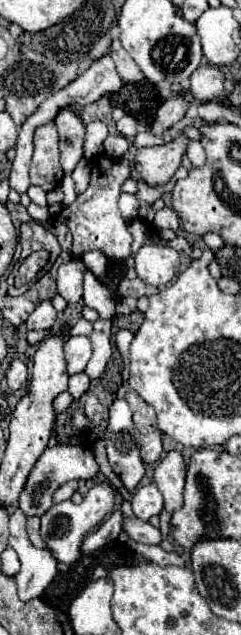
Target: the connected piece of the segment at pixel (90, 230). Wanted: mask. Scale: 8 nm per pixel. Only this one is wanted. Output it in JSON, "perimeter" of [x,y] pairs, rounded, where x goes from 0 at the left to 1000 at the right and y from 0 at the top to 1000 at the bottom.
{"perimeter":[[[407,244],[382,260],[382,282],[365,298],[324,307],[324,313],[290,323],[282,357],[307,373],[307,405],[340,405],[365,395],[423,395],[440,405],[473,411],[515,411],[539,405],[548,370],[523,361],[523,348],[490,329],[498,291],[539,279],[539,257],[523,250],[465,254],[432,244]]]}

